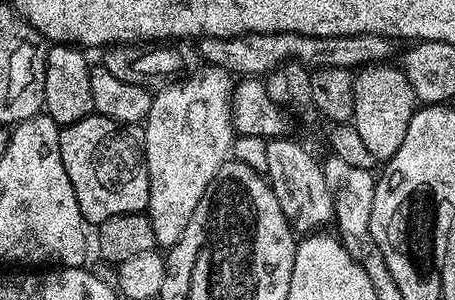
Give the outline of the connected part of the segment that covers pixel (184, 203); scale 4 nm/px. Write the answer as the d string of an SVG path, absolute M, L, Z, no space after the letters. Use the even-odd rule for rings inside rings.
M204 66L175 82L165 83L160 90L160 93L157 91L153 95L150 114L142 125L142 143L150 186L146 215L150 226L154 228L157 245L167 250L176 245L178 238L182 238L182 230L186 230L190 214L194 214L198 202L202 202L202 194L206 194L214 174L218 174L225 160L229 159L234 143L232 131L234 76L226 69Z

